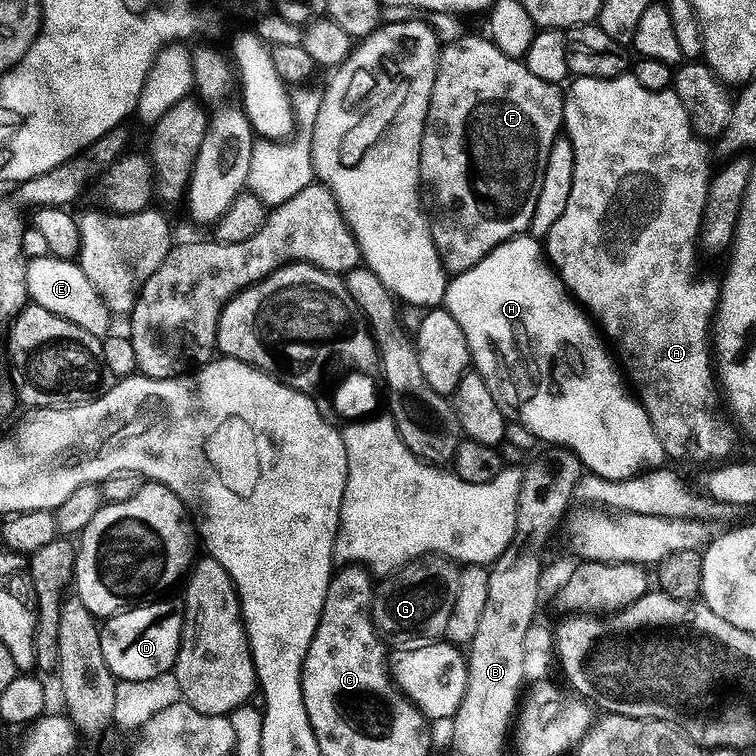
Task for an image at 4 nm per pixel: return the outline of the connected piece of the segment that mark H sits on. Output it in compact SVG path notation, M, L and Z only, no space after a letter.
M528 234L519 236L517 240L511 240L495 248L489 256L482 258L482 262L478 262L478 266L453 275L448 282L448 293L444 299L444 304L449 314L458 322L458 326L462 326L462 334L466 334L466 342L470 342L475 371L480 374L482 379L487 380L489 390L493 392L494 402L497 403L509 421L521 424L545 445L548 443L552 444L548 446L555 446L557 449L573 452L589 473L601 476L603 479L634 479L639 473L649 473L665 467L666 453L664 447L646 414L643 404L640 403L634 395L633 389L626 383L625 373L618 367L605 337L598 331L592 317L577 304L575 296L569 292L557 276L555 268L546 259L546 252L541 241L533 240L531 235Z

